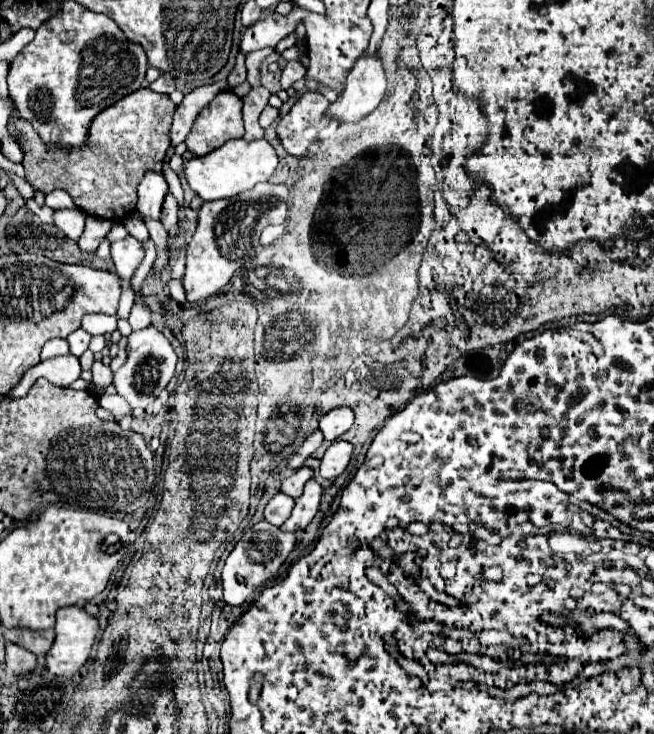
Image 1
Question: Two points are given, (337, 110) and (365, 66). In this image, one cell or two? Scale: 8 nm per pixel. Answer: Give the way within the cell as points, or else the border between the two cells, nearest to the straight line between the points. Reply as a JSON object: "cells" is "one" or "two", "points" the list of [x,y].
{"cells":"one","points":[[352,86]]}

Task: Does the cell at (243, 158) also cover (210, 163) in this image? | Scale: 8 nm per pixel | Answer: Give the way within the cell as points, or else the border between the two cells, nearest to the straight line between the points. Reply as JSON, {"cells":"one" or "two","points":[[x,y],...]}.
{"cells":"one","points":[[243,162]]}

